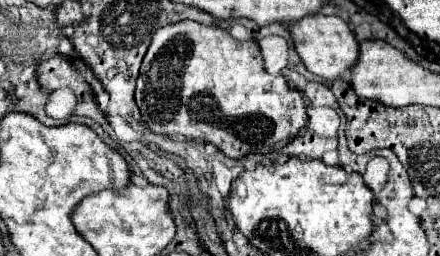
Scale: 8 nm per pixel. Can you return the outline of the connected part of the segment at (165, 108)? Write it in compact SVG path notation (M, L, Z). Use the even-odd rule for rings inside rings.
M192 20L164 26L154 32L136 80L136 104L146 126L154 132L194 142L210 142L228 158L242 158L248 152L266 152L290 144L308 120L302 94L290 90L284 76L266 72L256 40L236 40L220 26L204 26Z

